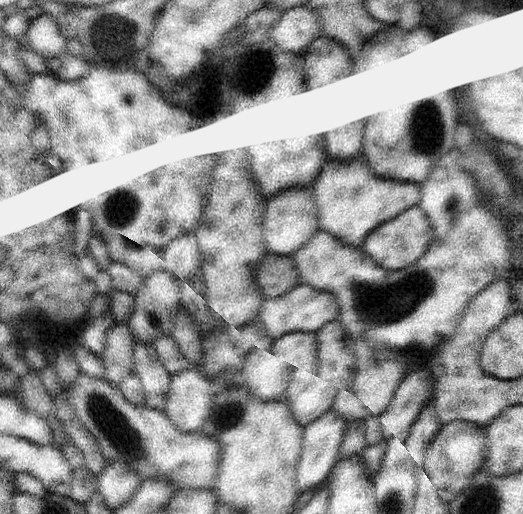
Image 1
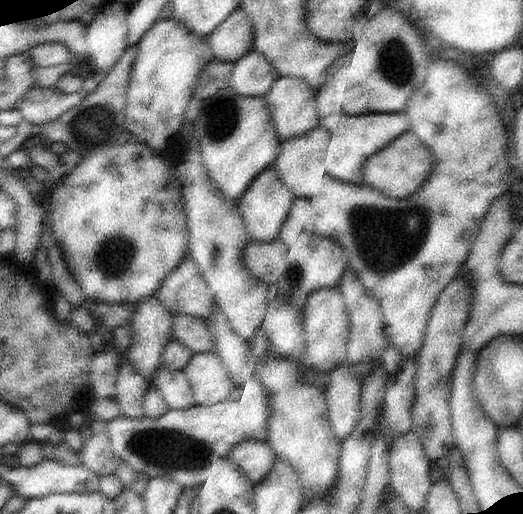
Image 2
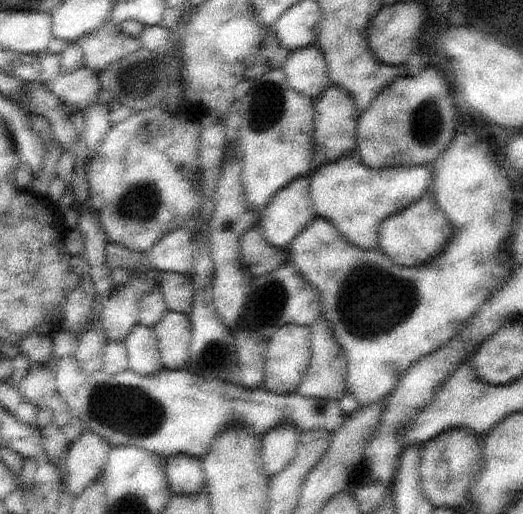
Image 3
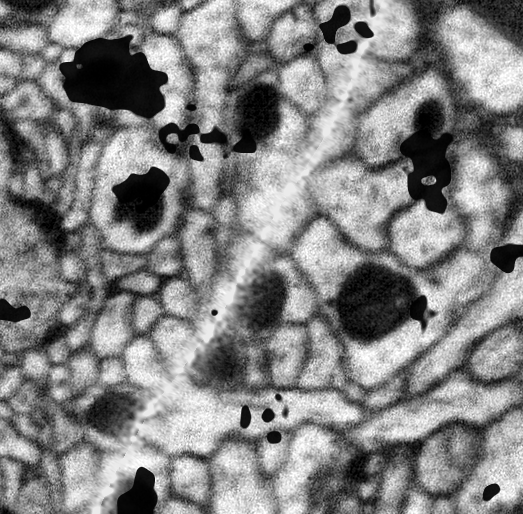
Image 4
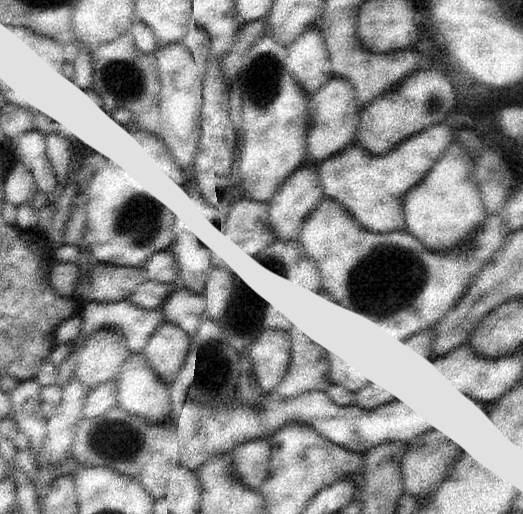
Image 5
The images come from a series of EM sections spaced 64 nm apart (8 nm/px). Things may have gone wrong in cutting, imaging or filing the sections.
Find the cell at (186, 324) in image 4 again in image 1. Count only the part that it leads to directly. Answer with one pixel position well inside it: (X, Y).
(193, 392)

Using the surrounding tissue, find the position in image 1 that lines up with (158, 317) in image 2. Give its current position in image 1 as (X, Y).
(162, 307)

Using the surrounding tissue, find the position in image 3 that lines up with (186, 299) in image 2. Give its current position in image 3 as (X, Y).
(184, 258)

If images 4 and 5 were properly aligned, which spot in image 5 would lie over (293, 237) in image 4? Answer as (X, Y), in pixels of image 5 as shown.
(302, 216)

